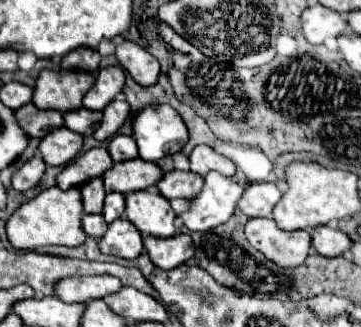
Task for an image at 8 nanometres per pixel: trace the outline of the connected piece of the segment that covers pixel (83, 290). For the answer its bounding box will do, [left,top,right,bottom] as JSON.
[54,276,122,302]

